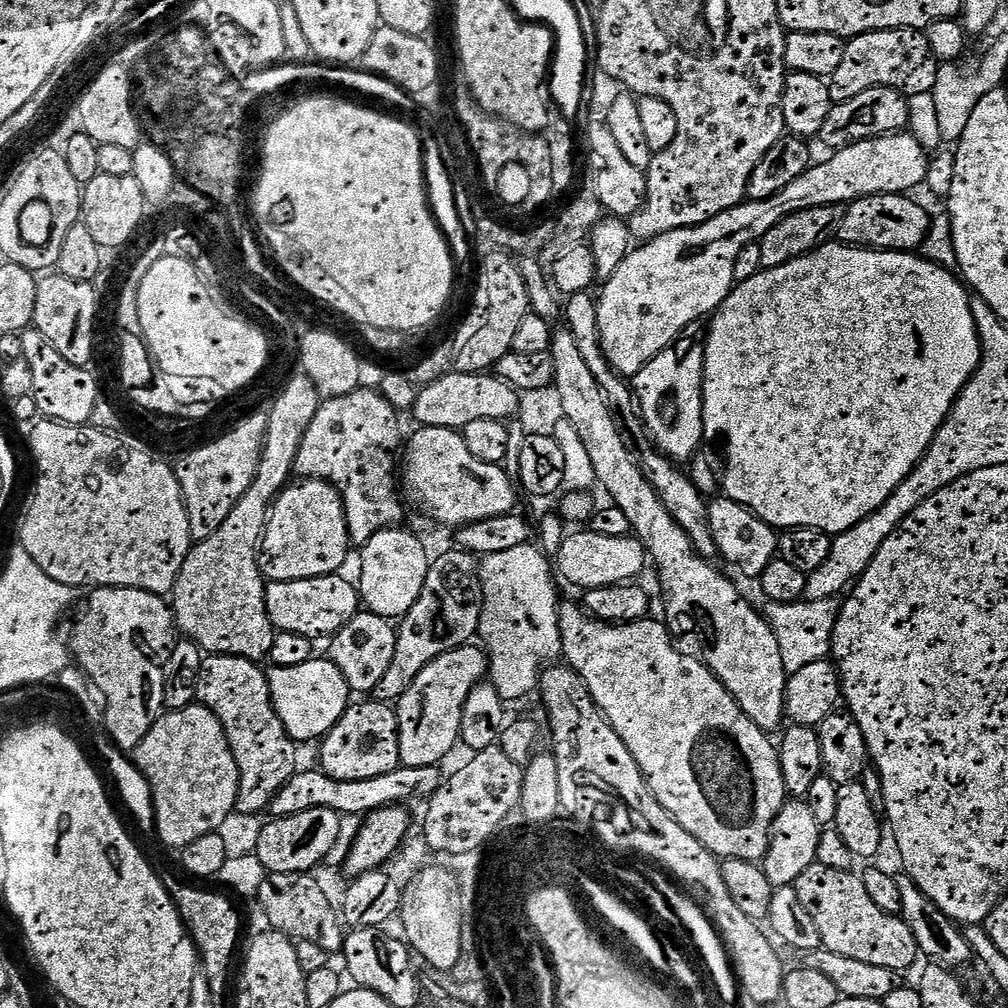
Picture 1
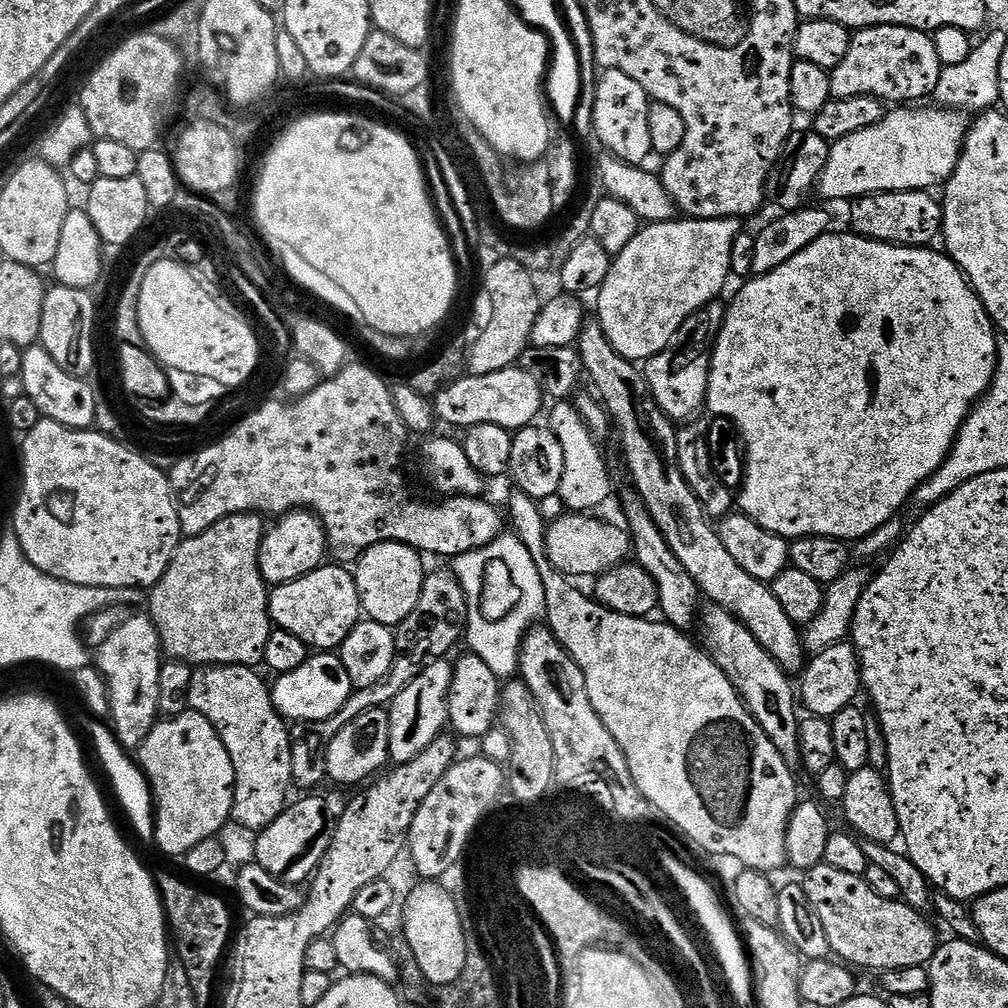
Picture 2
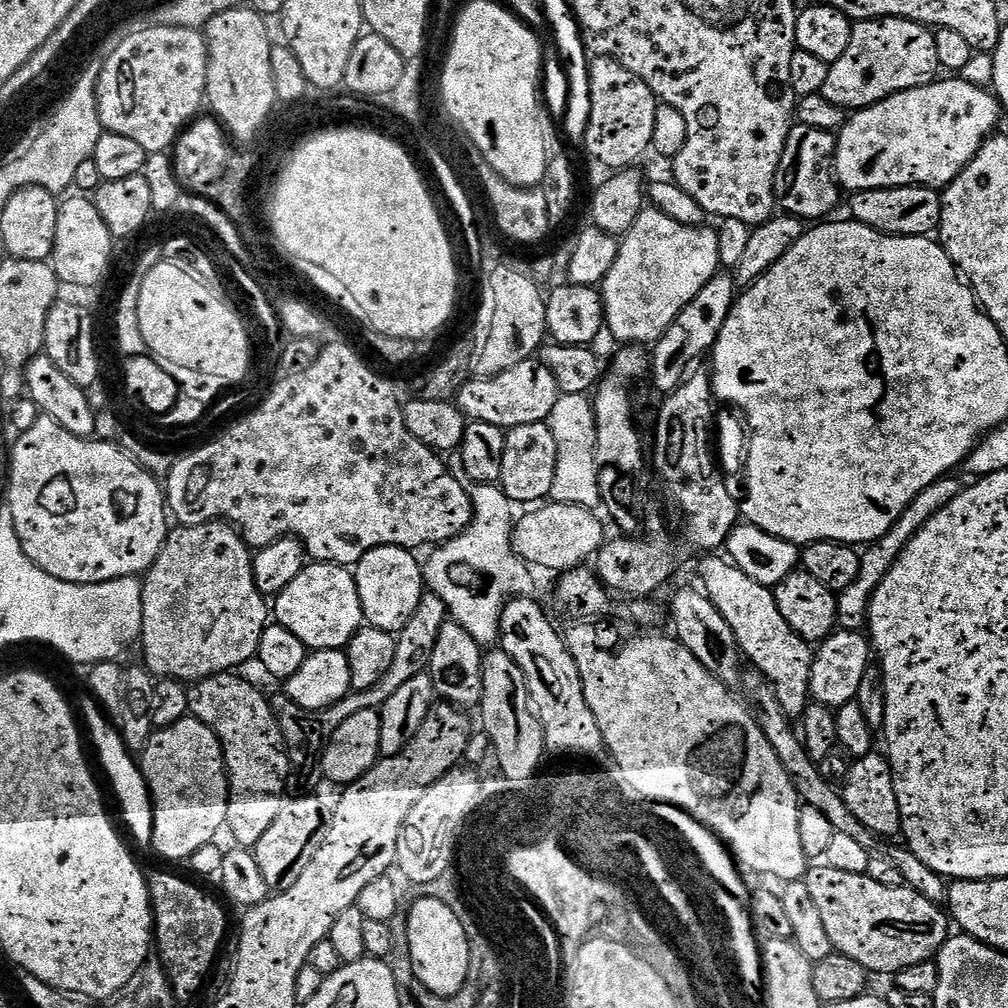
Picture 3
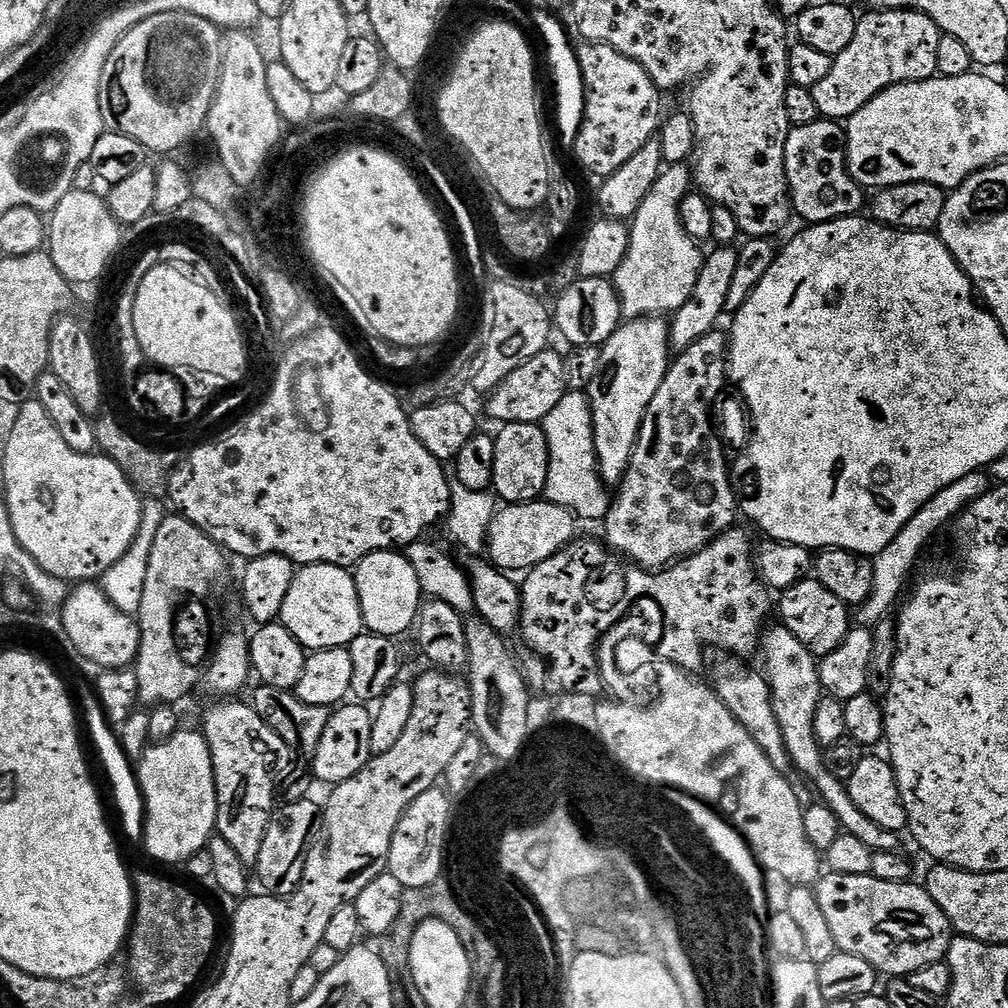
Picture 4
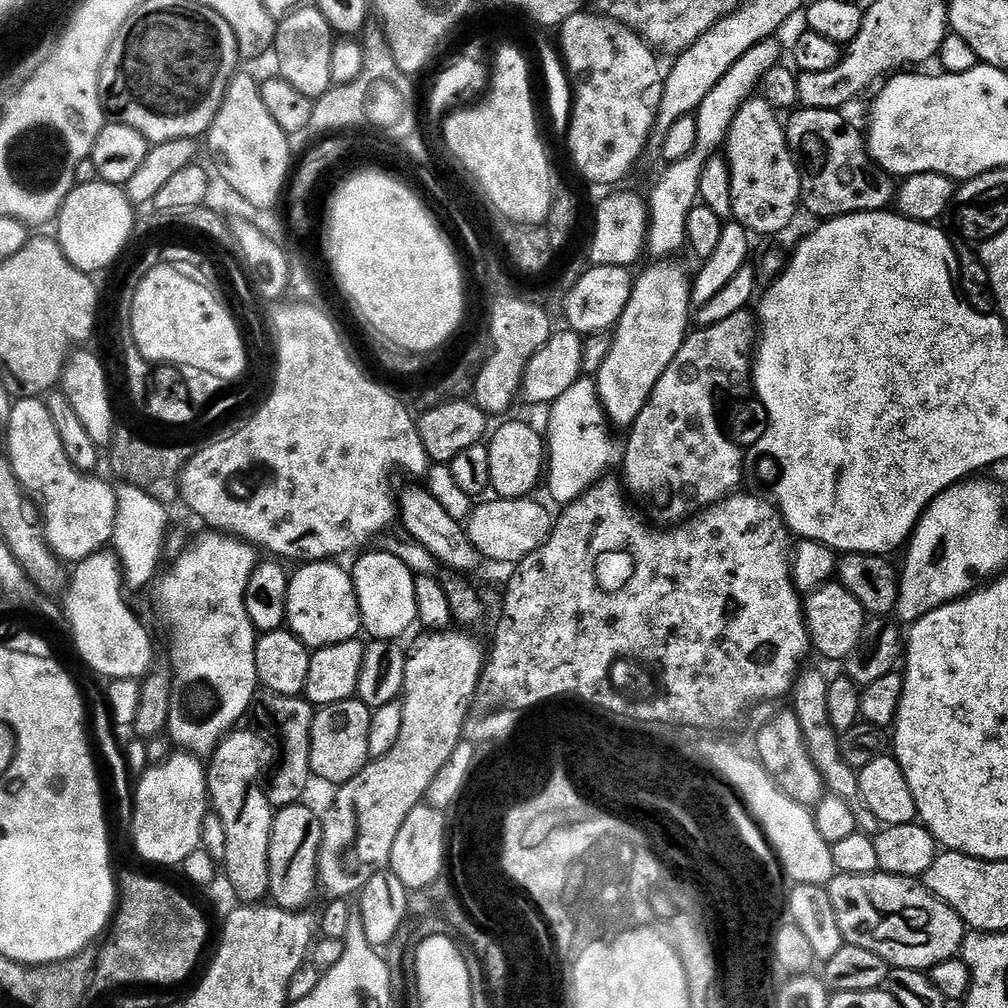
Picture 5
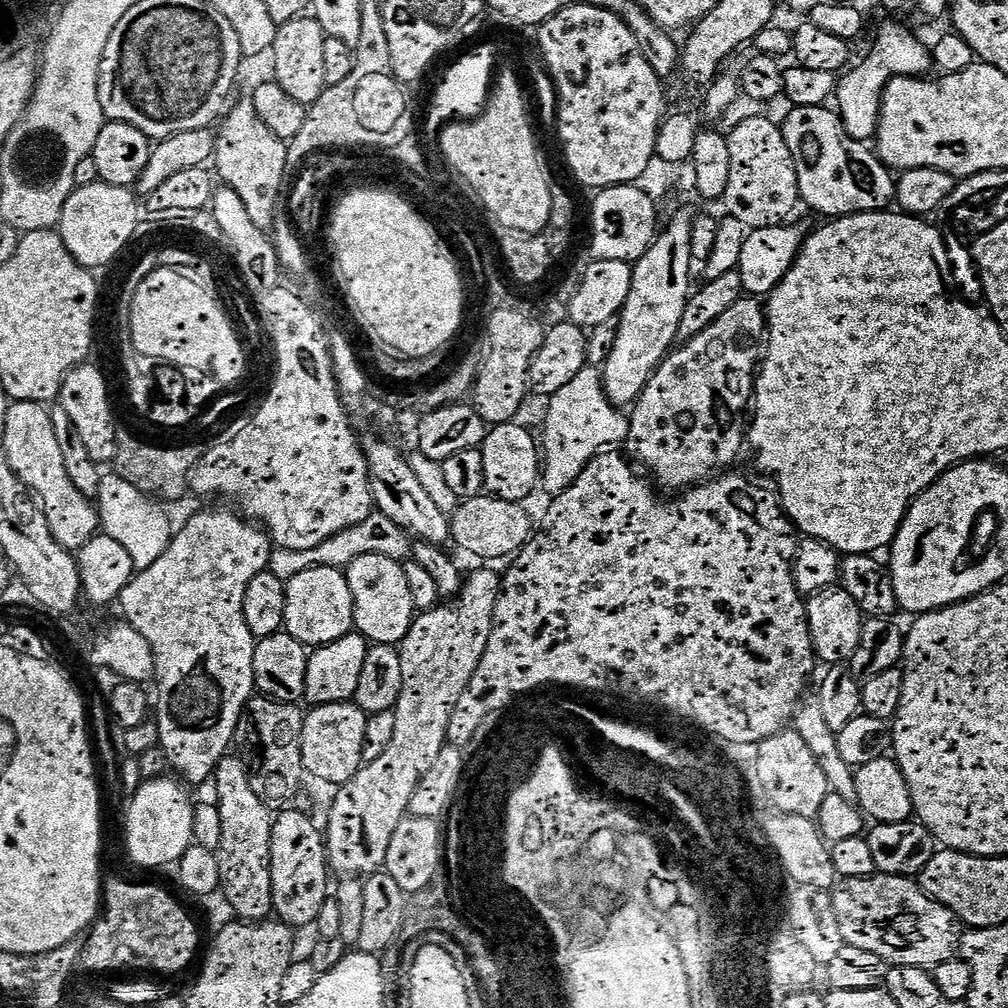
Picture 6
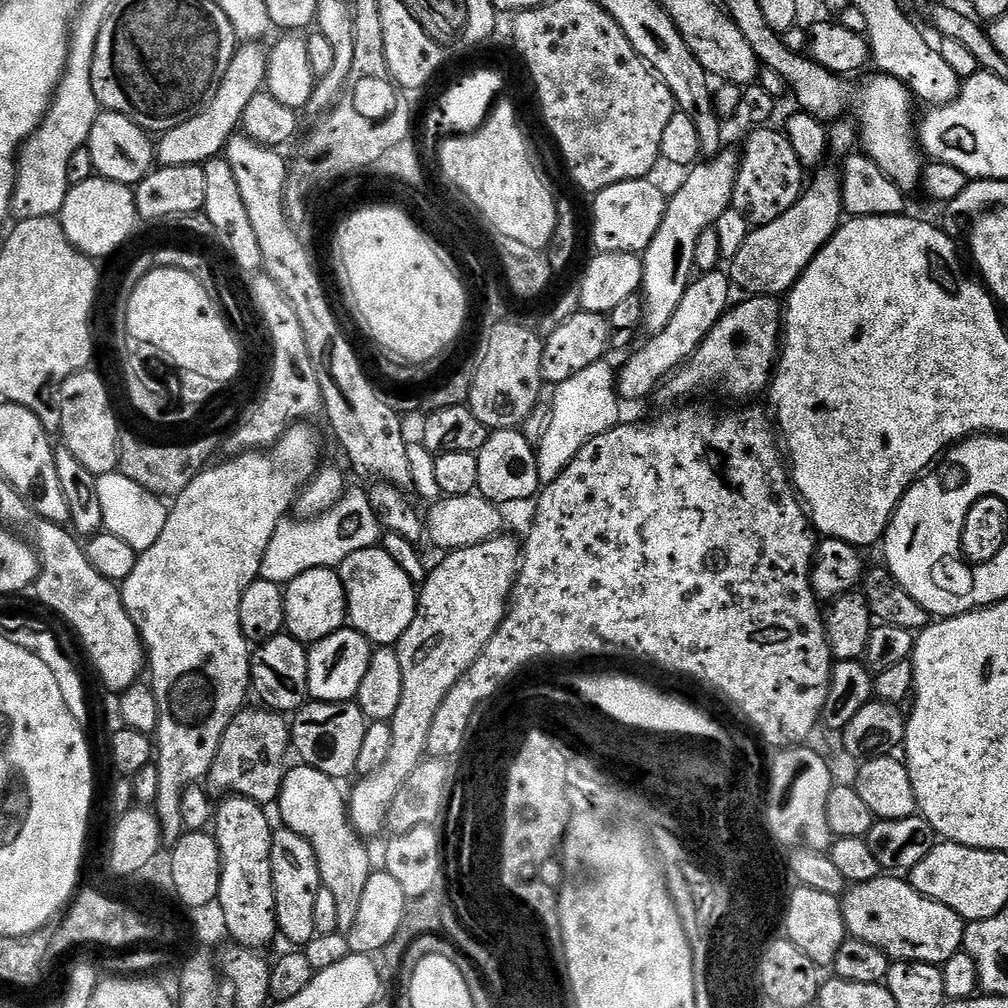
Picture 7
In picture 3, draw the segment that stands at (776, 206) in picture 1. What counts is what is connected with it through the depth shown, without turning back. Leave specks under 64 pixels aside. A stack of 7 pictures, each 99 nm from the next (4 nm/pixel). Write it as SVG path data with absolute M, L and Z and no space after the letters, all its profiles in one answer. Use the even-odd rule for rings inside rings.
M962 78L941 79L894 94L869 108L853 111L836 136L834 175L841 189L849 193L875 188L905 188L911 184L943 189L978 154L985 140L997 131L1002 109L1000 101L987 87L971 84ZM655 206L645 207L640 217L634 222L634 226L630 226L628 233L620 240L620 249L618 250L618 258L614 258L614 266L610 266L610 274L606 274L602 285L602 299L604 301L604 323L607 331L612 331L612 336L624 346L652 346L659 340L661 334L668 329L674 322L674 318L678 318L678 314L685 308L694 298L694 294L698 294L698 290L702 290L702 286L706 286L706 282L710 282L721 271L722 265L718 258L718 242L715 238L704 240L703 227L692 227L690 225L680 225L674 218L667 216L666 213L659 210Z

